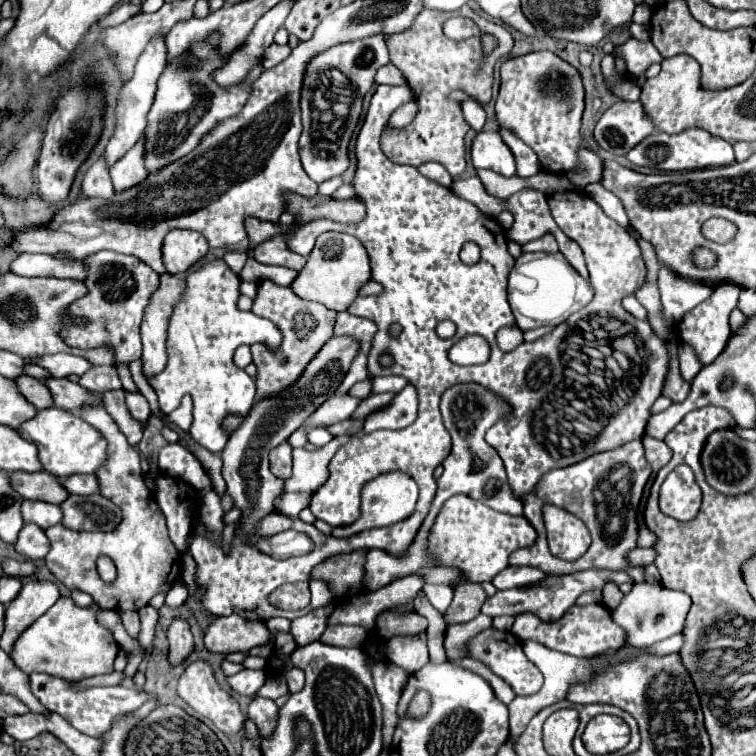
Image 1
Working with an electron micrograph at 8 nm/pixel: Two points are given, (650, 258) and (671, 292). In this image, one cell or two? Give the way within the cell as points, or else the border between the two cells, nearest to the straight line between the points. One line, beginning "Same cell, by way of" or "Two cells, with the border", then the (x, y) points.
Two cells, with the border (663, 267), (660, 268), (658, 276), (658, 286), (661, 294), (661, 313), (662, 316), (665, 319), (667, 319), (670, 328)

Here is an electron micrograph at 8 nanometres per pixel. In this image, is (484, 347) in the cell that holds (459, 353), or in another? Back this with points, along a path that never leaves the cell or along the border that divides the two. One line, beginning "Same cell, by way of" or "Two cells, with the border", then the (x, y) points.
Same cell, by way of (473, 357)

